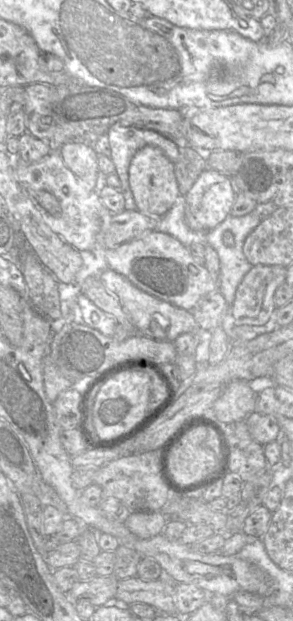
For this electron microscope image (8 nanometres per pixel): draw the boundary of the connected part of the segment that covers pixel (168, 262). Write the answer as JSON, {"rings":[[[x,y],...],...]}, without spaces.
{"rings":[[[153,230],[106,251],[110,269],[128,278],[135,286],[163,301],[192,311],[206,294],[218,289],[218,280],[198,263],[188,248],[173,236]]]}

